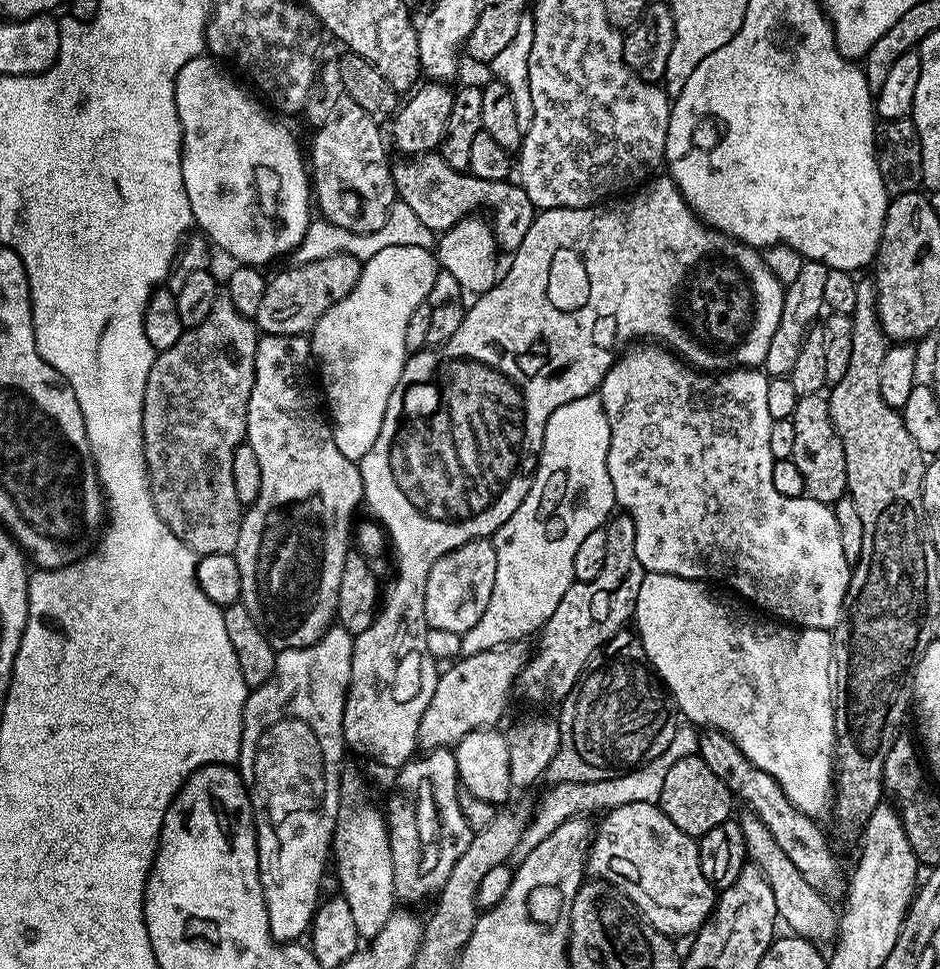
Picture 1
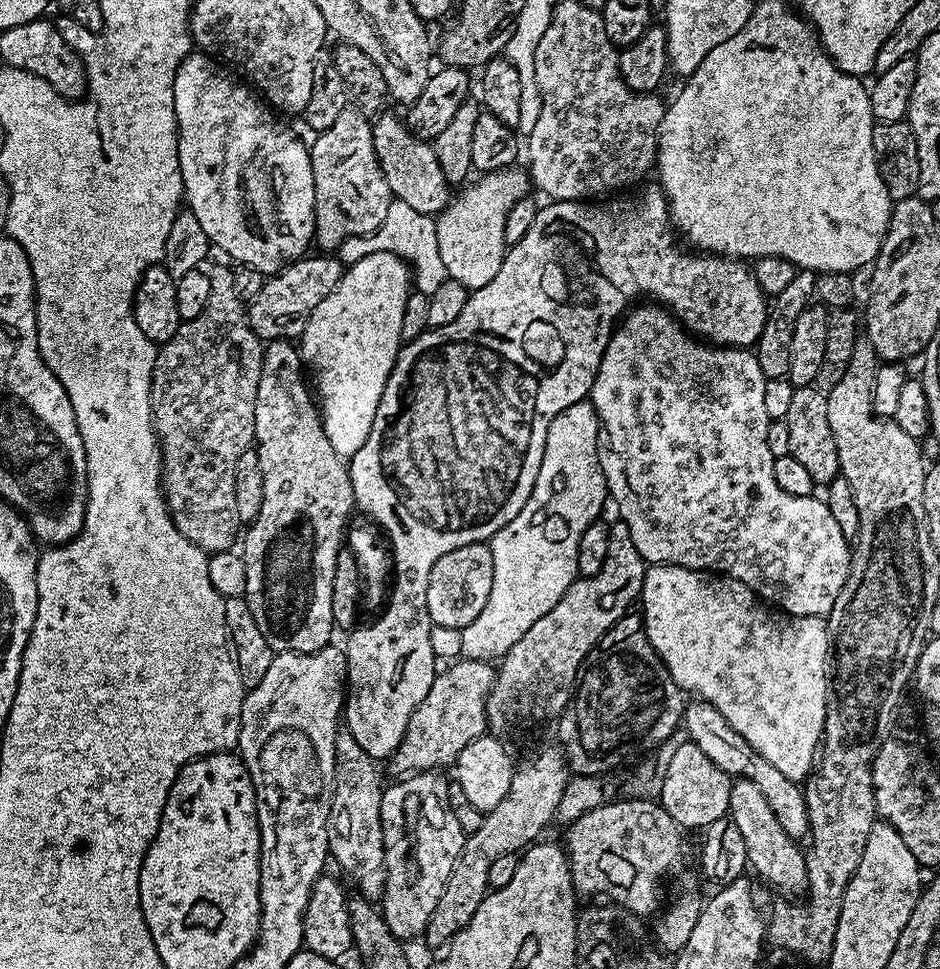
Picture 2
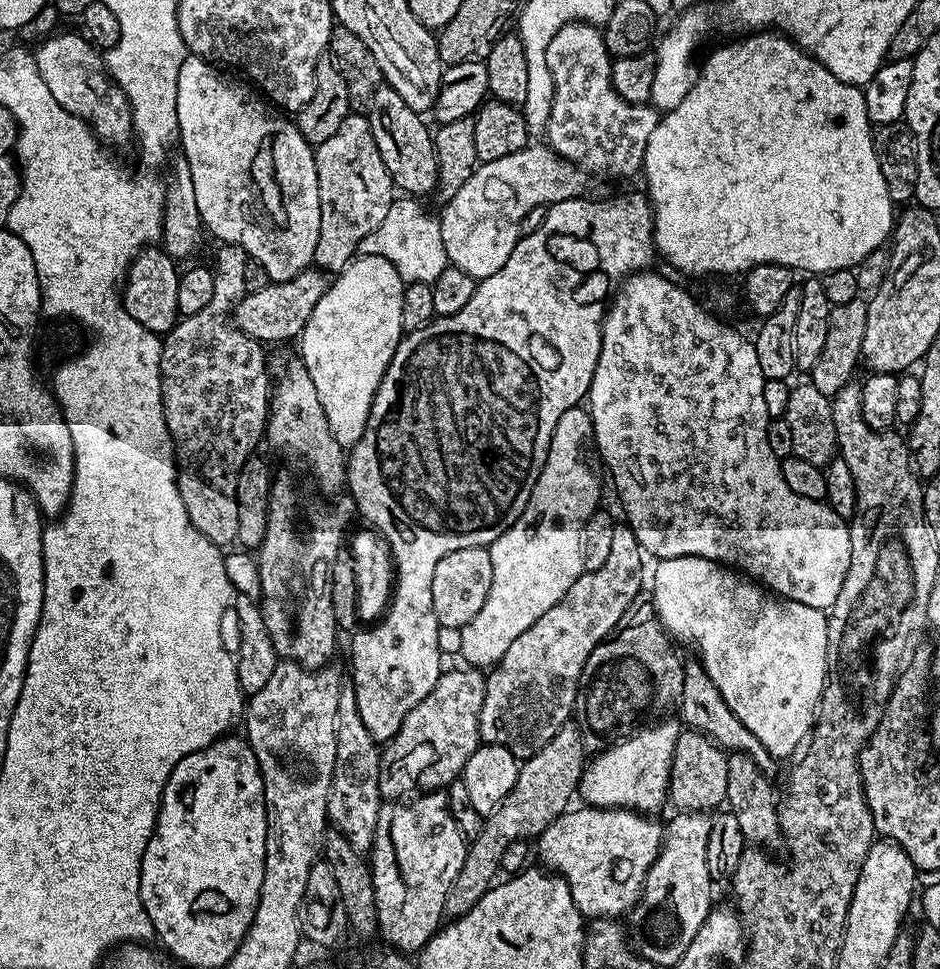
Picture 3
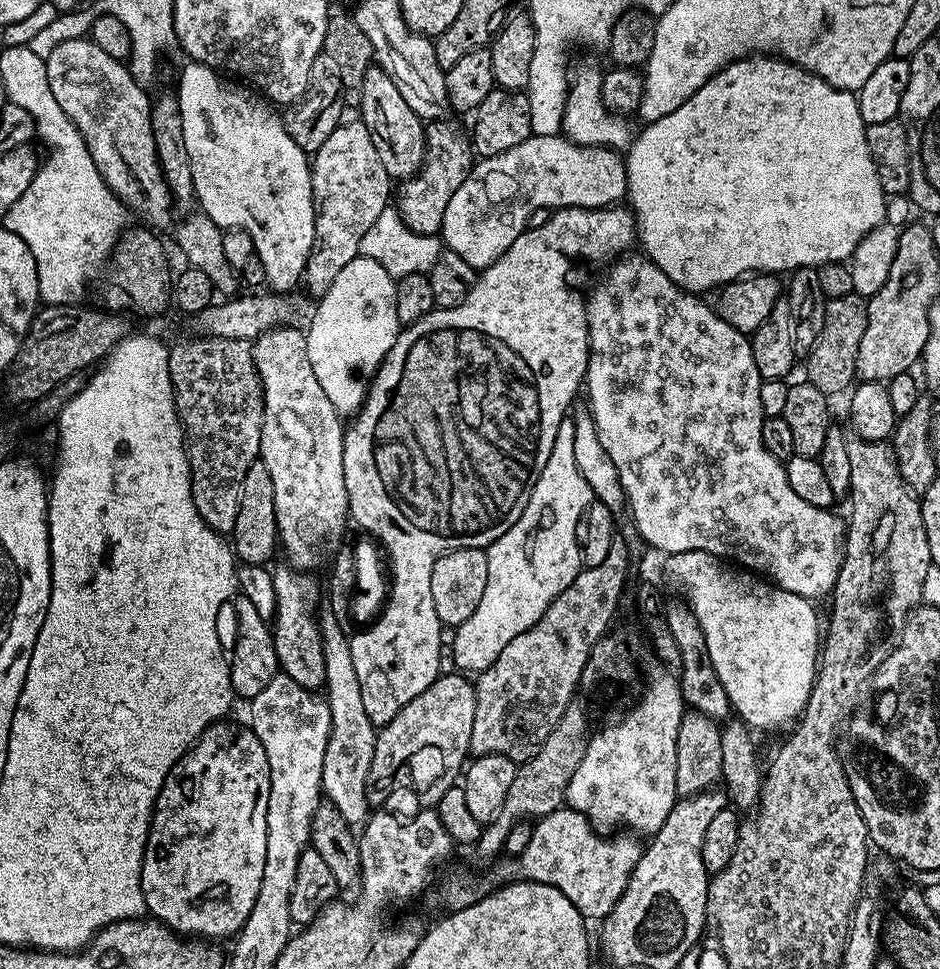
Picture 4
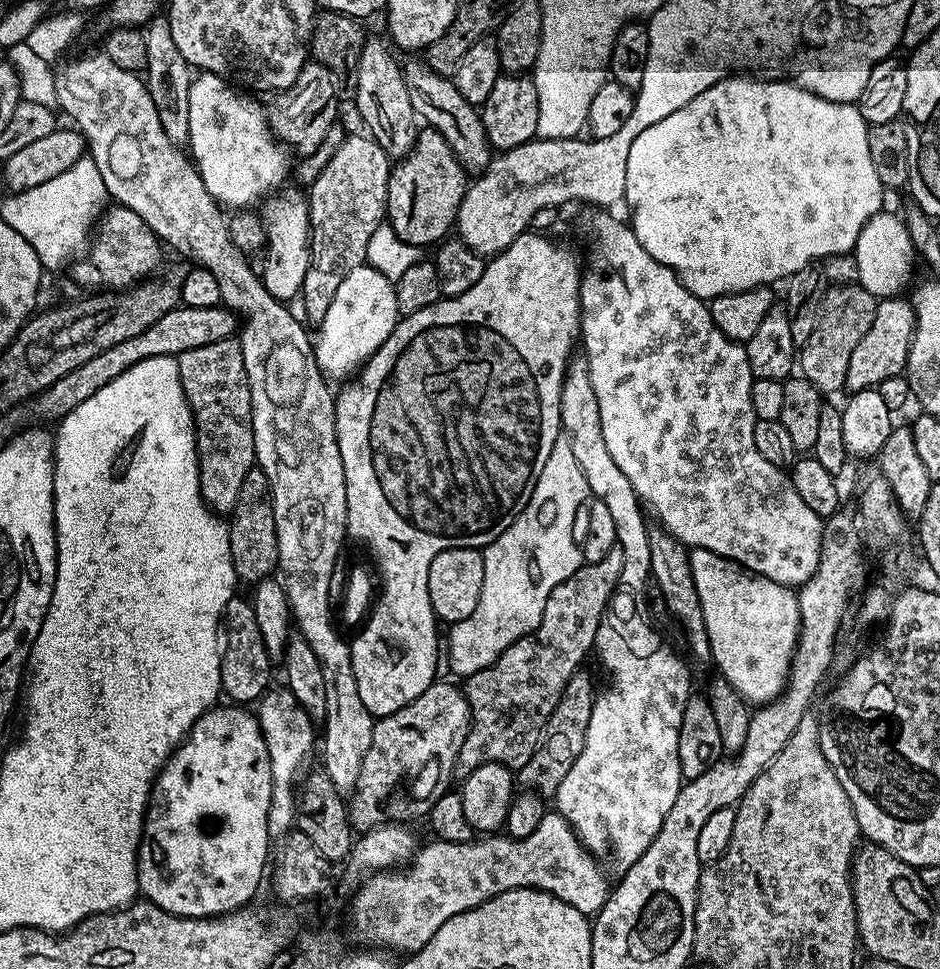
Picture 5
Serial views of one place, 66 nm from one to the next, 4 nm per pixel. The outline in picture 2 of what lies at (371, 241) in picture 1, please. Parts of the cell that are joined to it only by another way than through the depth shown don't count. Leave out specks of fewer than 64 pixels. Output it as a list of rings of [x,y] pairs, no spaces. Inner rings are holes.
[[[393,199],[392,205],[386,210],[384,225],[368,236],[351,236],[340,244],[338,259],[341,264],[349,266],[379,251],[388,251],[405,262],[410,262],[411,271],[414,273],[415,291],[431,296],[434,290],[450,279],[446,265],[442,263],[442,253],[438,250],[438,230],[435,219],[422,214],[406,202]]]

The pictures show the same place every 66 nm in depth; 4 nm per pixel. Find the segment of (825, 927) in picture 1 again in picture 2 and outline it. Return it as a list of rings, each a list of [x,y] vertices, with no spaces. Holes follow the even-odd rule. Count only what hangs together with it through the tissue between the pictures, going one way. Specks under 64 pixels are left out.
[[[733,779],[732,789],[730,790],[730,802],[728,803],[728,816],[734,822],[734,826],[738,826],[739,832],[742,834],[742,842],[746,842],[746,854],[748,855],[751,871],[756,871],[780,895],[777,897],[803,897],[808,890],[808,861],[805,853],[802,850],[800,852],[799,848],[792,844],[787,832],[780,825],[781,817],[770,806],[768,794],[763,787],[752,780]]]

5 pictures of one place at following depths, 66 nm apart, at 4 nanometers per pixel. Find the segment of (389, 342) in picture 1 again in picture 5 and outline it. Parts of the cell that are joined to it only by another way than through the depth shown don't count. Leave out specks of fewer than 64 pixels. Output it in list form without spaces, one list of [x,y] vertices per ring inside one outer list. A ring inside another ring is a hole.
[[[369,264],[350,270],[338,286],[329,309],[319,321],[320,330],[314,336],[315,360],[320,371],[332,380],[347,379],[346,376],[352,370],[354,372],[361,367],[364,361],[376,352],[378,346],[393,332],[399,319],[397,294],[393,281],[388,280],[379,268]]]

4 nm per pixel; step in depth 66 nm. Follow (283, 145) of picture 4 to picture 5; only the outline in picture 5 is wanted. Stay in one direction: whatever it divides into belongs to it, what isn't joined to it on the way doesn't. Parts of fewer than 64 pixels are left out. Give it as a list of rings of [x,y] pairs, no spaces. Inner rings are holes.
[[[200,72],[189,86],[187,147],[196,171],[206,174],[209,181],[220,180],[218,196],[221,201],[260,200],[278,191],[288,176],[290,180],[289,149],[273,136],[265,105],[255,99],[259,100],[213,72]],[[301,189],[284,190],[273,200],[264,204],[263,223],[267,225],[266,259],[262,279],[266,290],[275,300],[292,302],[301,295],[306,278],[306,270],[310,266],[310,225],[308,222],[308,201]]]

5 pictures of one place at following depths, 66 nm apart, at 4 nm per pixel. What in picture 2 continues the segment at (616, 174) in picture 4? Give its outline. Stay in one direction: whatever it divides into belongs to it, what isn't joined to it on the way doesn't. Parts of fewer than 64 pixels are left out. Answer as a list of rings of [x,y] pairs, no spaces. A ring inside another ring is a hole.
[[[520,166],[486,172],[476,179],[463,189],[465,192],[457,200],[456,197],[451,199],[443,212],[435,217],[442,263],[446,265],[449,277],[469,290],[486,286],[490,278],[498,274],[498,266],[502,266],[504,253],[509,247],[506,220],[510,210],[514,210],[517,202],[525,199],[530,192],[530,177]]]

